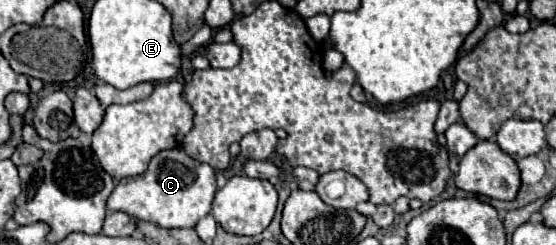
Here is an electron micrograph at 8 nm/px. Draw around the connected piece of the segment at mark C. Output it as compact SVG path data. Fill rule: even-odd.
M182 147L160 151L148 163L148 169L130 179L122 179L108 197L108 211L124 211L136 219L156 223L164 229L192 229L212 211L216 193L214 169L206 163L194 161Z

